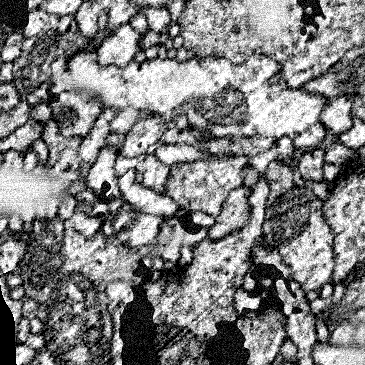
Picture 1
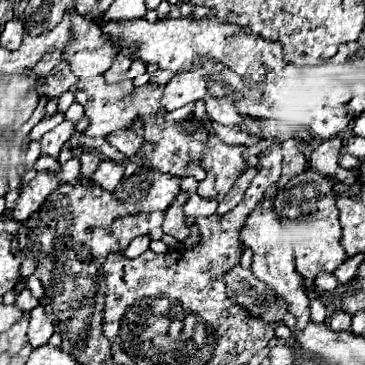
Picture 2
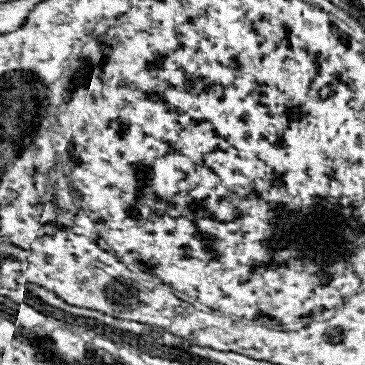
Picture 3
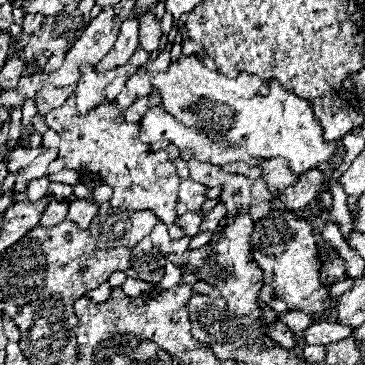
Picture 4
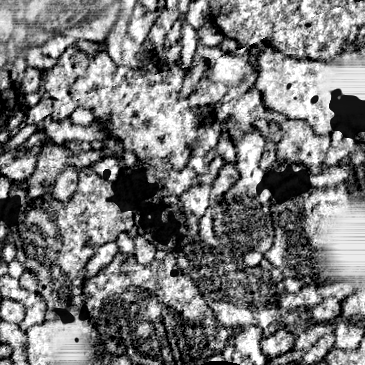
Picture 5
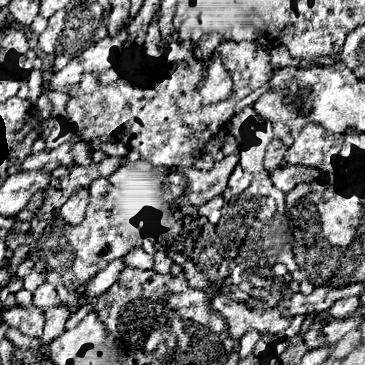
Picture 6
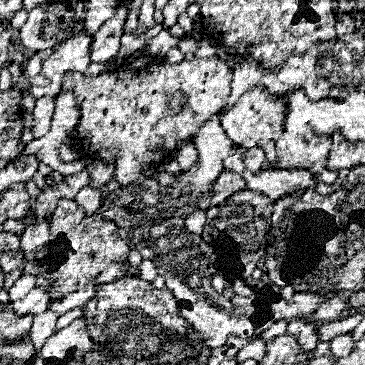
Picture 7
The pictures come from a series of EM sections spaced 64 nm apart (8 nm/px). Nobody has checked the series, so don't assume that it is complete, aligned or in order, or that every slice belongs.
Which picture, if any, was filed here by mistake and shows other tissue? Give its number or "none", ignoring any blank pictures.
3

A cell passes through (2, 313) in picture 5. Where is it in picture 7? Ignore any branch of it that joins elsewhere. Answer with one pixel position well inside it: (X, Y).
(7, 325)

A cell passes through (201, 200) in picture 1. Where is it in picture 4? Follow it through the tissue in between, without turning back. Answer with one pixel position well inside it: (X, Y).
(192, 194)

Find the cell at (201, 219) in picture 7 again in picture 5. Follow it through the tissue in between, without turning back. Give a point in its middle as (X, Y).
(197, 201)

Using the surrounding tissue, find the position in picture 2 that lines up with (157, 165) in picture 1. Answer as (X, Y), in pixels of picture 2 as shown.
(169, 136)

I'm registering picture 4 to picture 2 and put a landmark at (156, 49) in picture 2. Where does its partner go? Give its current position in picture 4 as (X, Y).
(155, 87)

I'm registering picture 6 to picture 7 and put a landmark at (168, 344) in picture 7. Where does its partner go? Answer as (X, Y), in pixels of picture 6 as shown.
(185, 337)

